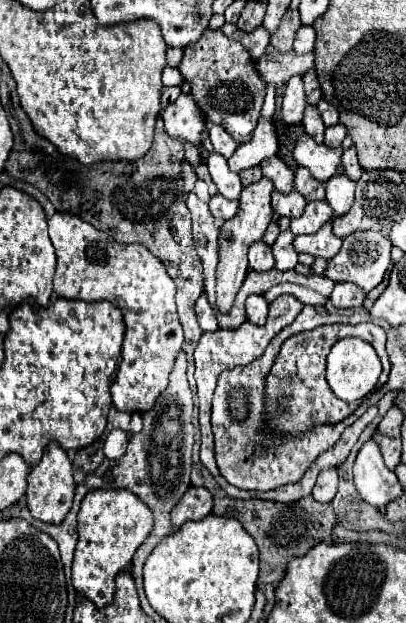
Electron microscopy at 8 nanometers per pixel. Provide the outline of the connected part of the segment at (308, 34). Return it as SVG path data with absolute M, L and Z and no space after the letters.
M301 26L295 34L295 44L293 44L293 50L297 54L309 54L313 52L313 46L315 46L315 32L311 26Z

